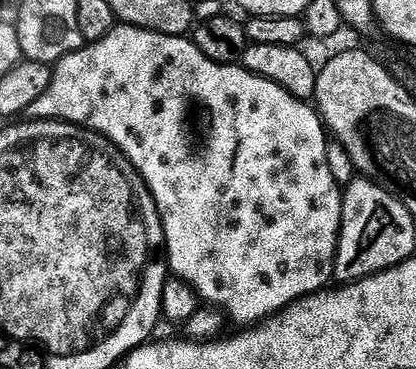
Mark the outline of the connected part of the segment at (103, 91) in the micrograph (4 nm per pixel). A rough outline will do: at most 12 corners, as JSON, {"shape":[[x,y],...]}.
{"shape":[[119,24],[35,120],[108,138],[232,323],[332,281],[316,107]]}

